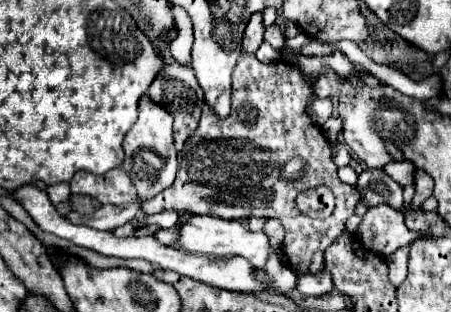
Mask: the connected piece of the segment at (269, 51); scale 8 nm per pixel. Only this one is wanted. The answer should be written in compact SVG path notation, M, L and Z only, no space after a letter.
M263 43L259 49L257 49L257 59L261 61L261 63L277 63L277 61L281 61L281 53L279 51L275 51L269 43Z

